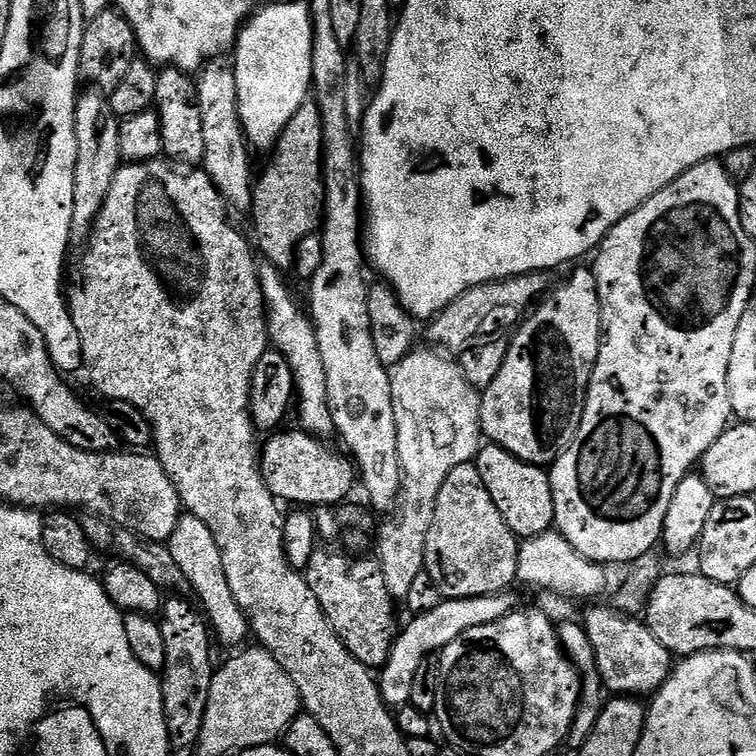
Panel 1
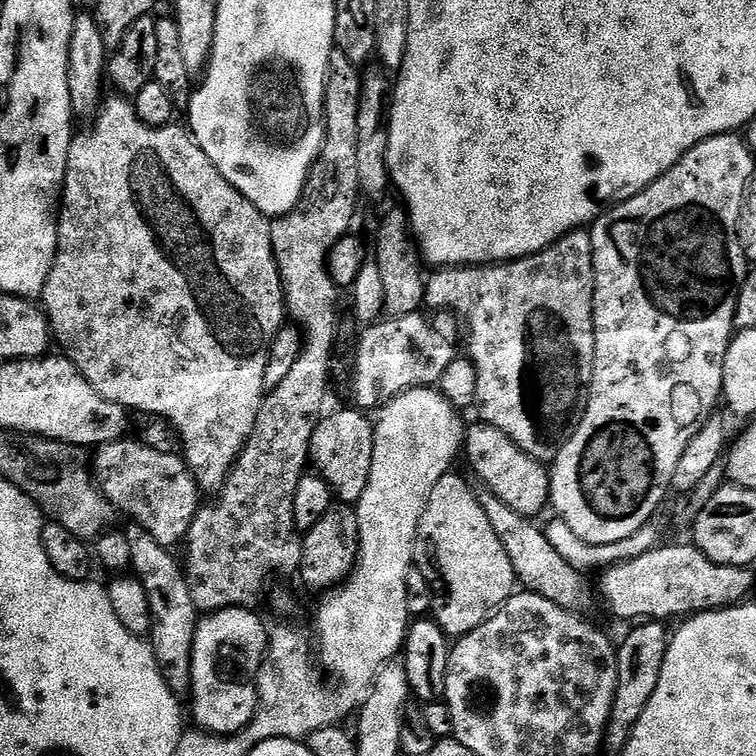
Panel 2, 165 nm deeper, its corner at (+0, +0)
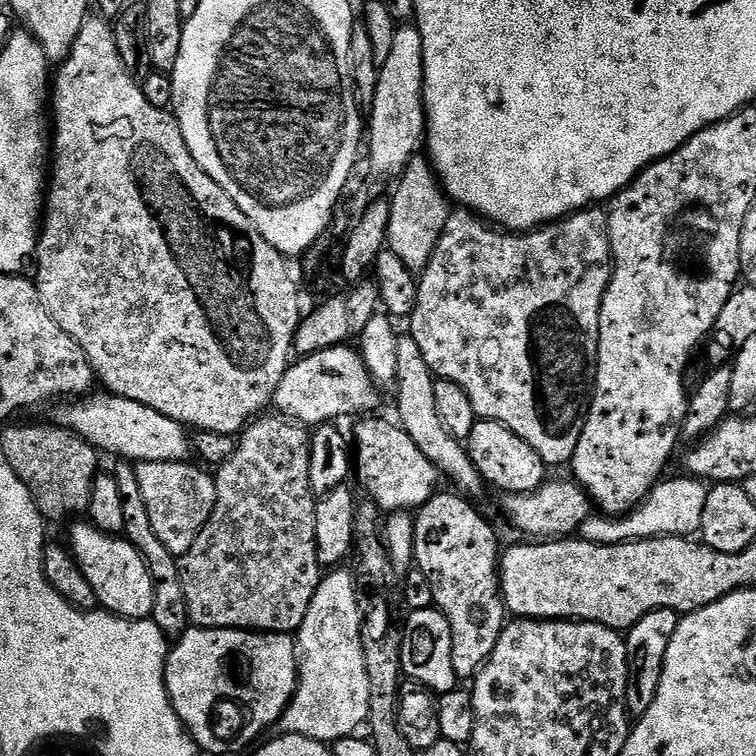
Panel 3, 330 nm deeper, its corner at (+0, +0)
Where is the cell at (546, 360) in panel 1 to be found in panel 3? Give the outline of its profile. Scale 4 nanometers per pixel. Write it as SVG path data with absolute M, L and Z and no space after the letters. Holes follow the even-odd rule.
M600 206L582 208L573 212L563 220L554 220L533 228L527 232L509 232L499 227L490 226L489 221L475 212L456 210L446 222L446 230L442 230L442 238L438 238L438 246L418 276L418 298L410 317L410 335L418 342L418 350L422 350L422 358L426 358L426 366L441 380L458 382L466 394L470 394L477 417L482 420L497 420L506 425L522 442L530 442L534 450L543 458L545 465L567 465L576 453L578 442L582 438L584 424L588 420L588 407L592 405L592 394L596 387L596 363L598 362L598 338L600 337L600 311L602 298L608 293L612 281L612 243L608 233L608 212Z

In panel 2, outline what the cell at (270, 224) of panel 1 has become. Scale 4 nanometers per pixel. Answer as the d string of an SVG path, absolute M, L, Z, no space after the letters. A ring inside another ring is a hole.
M333 51L332 57L330 58L330 66L328 67L328 85L326 86L326 94L324 95L324 145L320 151L320 156L316 159L316 165L313 166L312 172L308 176L304 193L299 202L296 203L296 209L290 214L273 219L270 224L272 229L272 249L274 250L276 265L280 271L280 281L284 287L284 306L291 323L303 332L302 349L300 351L300 357L294 362L294 366L290 368L290 374L286 374L286 378L282 378L282 382L278 382L278 386L271 389L271 391L265 395L264 405L260 408L256 425L248 439L248 445L240 452L240 457L236 460L236 465L232 467L232 471L228 474L228 480L218 494L220 501L218 501L217 504L210 505L209 508L208 505L201 507L200 511L196 513L194 522L188 531L188 539L186 541L186 549L188 548L188 560L186 559L188 585L190 586L190 594L194 598L194 606L196 607L197 613L200 614L221 612L227 608L259 609L259 604L263 602L264 595L268 592L268 583L270 583L275 576L295 577L302 566L304 541L302 539L301 529L296 527L294 496L298 494L298 482L306 475L306 469L310 464L314 430L318 430L318 426L328 413L335 412L338 408L338 404L336 404L335 400L336 392L332 389L332 351L336 348L336 323L340 320L340 296L342 296L342 292L341 289L336 287L336 284L332 280L332 275L328 269L328 255L330 254L330 250L343 236L349 235L351 228L348 227L351 226L352 219L356 216L356 203L362 200L360 183L358 182L358 98L360 97L361 75L361 69L357 64L350 62L350 58L346 58L340 52Z

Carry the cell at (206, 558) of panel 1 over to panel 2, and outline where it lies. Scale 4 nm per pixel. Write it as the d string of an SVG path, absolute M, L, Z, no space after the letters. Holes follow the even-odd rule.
M227 608L211 613L201 619L196 626L195 650L192 652L192 716L197 729L210 732L213 736L233 736L250 723L260 703L256 693L256 679L260 677L260 667L268 655L269 629L264 629L255 611L247 608Z

